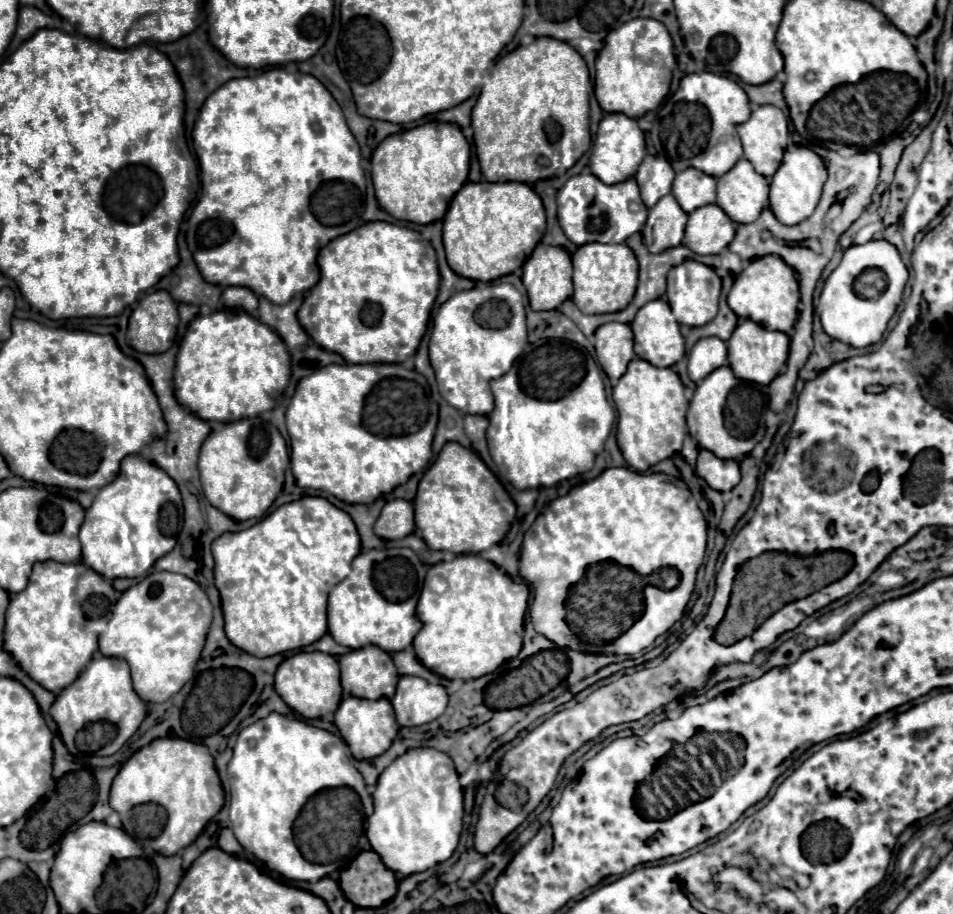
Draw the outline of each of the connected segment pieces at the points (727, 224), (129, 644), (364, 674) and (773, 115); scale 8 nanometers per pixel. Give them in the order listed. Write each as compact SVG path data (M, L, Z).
M704 205L690 213L684 243L698 255L718 255L734 239L736 223L718 207Z
M154 571L122 593L108 629L100 635L100 651L106 657L124 657L128 661L134 689L142 701L162 703L192 679L210 623L212 605L208 595L192 579Z
M376 645L350 651L340 659L342 689L364 699L392 699L398 683L398 671L392 657Z
M774 105L756 107L750 119L738 127L738 135L744 157L760 175L772 177L780 167L789 137L788 118L782 109Z

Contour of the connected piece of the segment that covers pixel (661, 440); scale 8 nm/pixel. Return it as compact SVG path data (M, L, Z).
M632 359L612 393L617 413L616 439L626 463L634 471L648 471L652 465L680 453L686 435L684 421L689 401L680 377L670 367L654 367L644 359Z

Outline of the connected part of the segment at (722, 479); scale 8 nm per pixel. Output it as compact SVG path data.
M700 449L696 473L716 491L732 491L740 483L738 463L734 459L720 461L714 453L708 453L708 449Z

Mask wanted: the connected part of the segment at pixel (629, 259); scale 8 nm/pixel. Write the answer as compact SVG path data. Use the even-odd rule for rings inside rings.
M588 243L574 251L574 295L572 301L576 307L586 313L616 313L622 311L634 297L638 285L638 261L634 251L628 245L604 245Z

